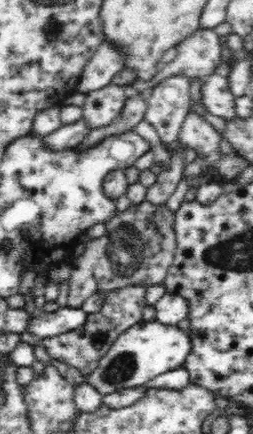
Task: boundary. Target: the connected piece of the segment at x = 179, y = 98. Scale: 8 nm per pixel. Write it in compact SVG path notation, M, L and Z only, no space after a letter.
M171 75L151 90L143 115L155 127L164 144L175 142L183 120L190 110L190 80L185 75Z

